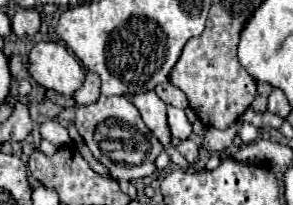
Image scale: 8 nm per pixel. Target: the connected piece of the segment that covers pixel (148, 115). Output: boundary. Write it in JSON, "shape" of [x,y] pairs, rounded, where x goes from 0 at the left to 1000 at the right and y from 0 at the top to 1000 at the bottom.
{"shape":[[[498,444],[498,454],[464,454],[464,463],[423,463],[444,502],[464,512],[464,532],[478,541],[498,620],[553,688],[560,727],[573,737],[580,766],[594,766],[594,795],[614,805],[614,824],[648,824],[655,805],[608,746],[594,737],[587,698],[580,698],[580,639],[573,639],[573,600],[567,600],[567,512],[553,502],[553,483],[526,454],[526,444]]]}

